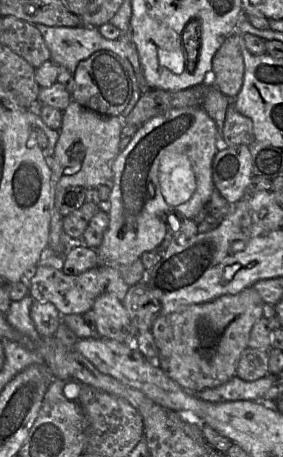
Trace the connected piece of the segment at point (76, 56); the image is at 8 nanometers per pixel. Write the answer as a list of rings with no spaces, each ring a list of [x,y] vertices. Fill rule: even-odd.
[[[34,24],[44,38],[51,61],[74,74],[77,65],[98,50],[114,52],[123,61],[129,60],[119,40],[104,38],[98,28],[89,26],[58,27]]]

